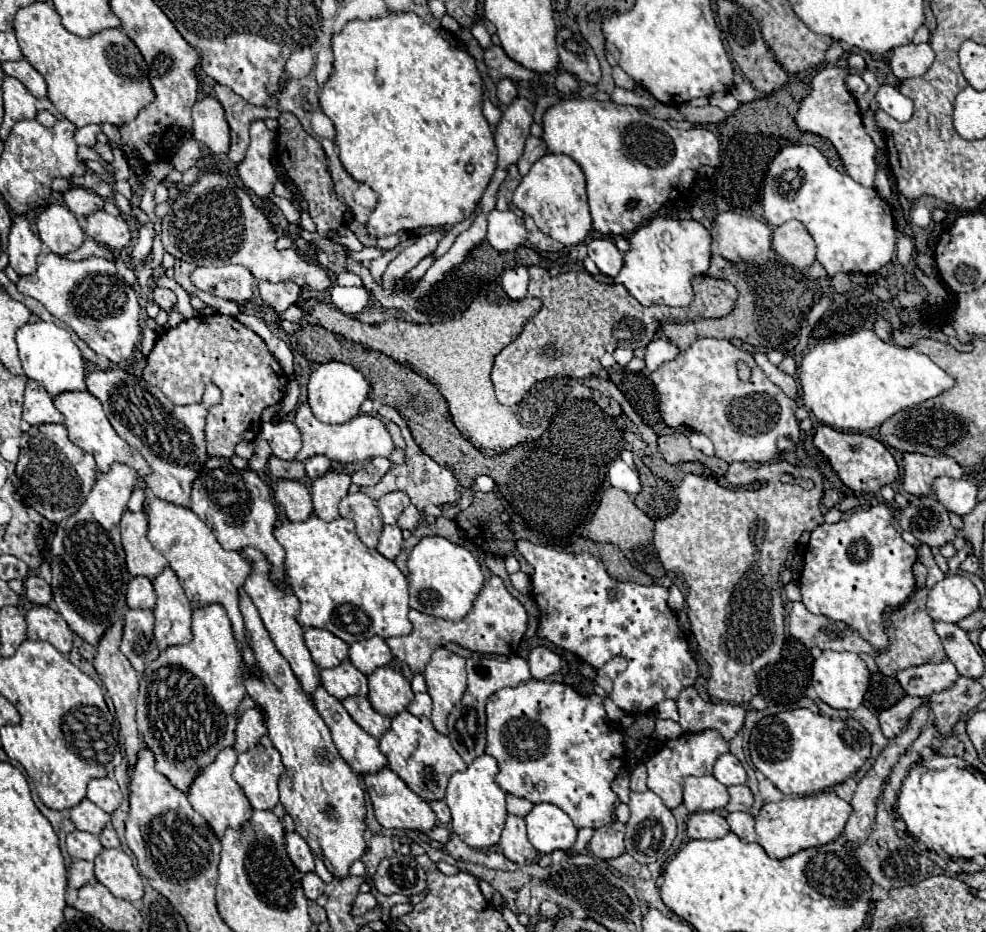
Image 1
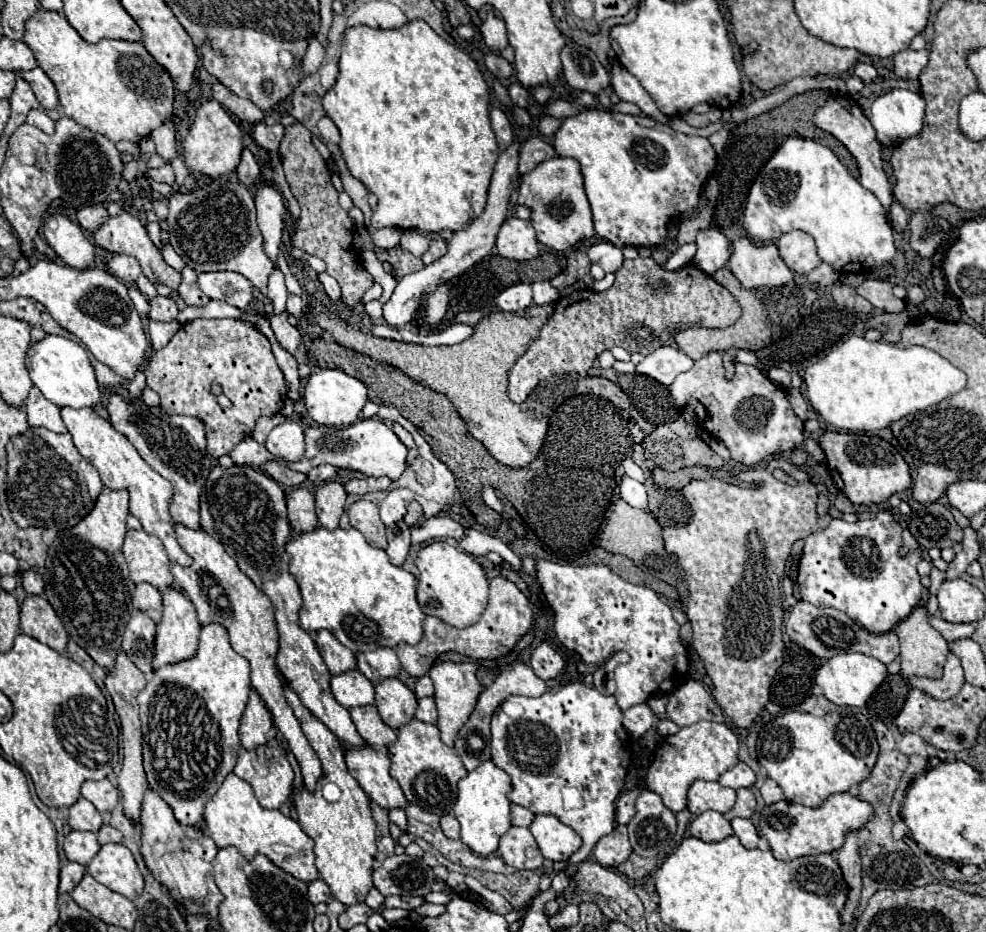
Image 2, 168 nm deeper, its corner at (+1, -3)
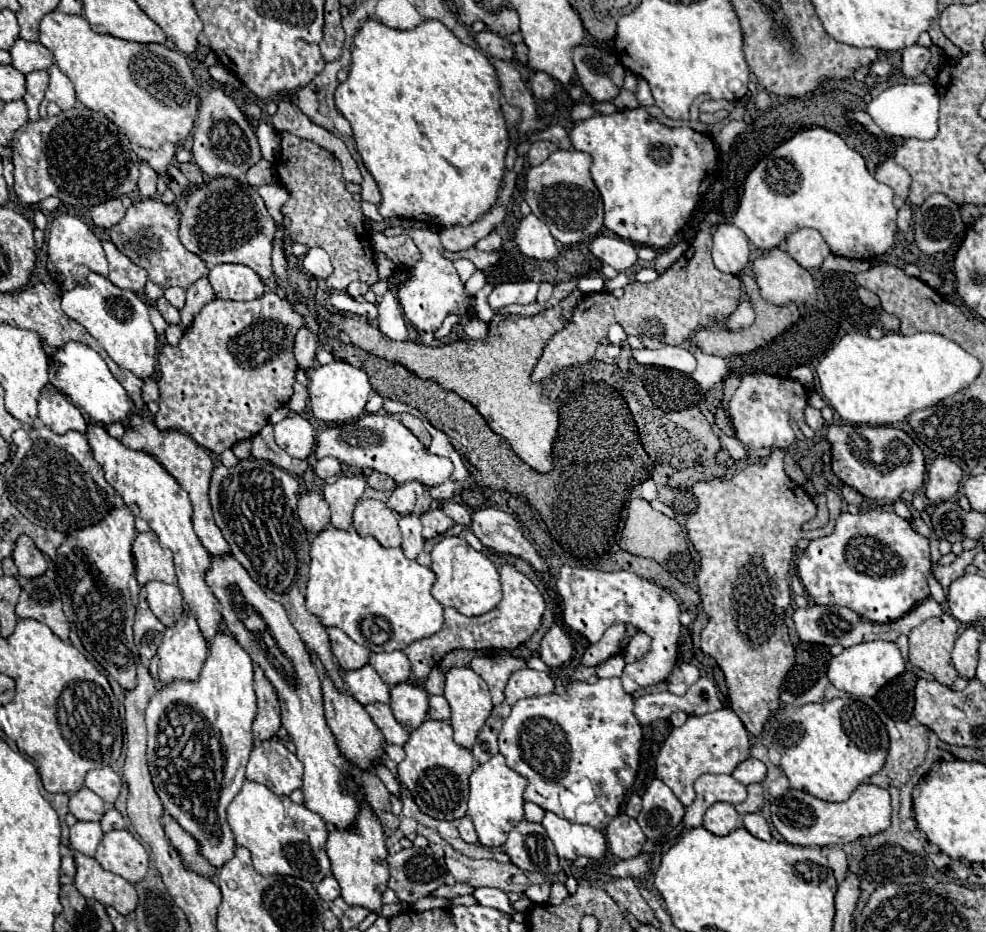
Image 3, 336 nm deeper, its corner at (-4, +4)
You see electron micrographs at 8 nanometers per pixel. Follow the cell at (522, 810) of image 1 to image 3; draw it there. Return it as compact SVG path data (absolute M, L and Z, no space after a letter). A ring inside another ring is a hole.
M526 802L526 804L524 804L524 816L526 816L526 820L530 820L530 822L542 822L544 810L542 810L540 806L532 804L532 802Z

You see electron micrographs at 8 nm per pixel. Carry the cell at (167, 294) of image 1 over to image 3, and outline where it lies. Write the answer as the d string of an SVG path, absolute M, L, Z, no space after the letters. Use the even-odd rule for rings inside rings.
M164 296L156 300L156 308L160 310L160 314L164 316L164 320L166 320L168 324L180 324L180 310L174 308Z

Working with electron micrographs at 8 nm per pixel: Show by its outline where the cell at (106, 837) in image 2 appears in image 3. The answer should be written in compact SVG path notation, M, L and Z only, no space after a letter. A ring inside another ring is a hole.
M114 808L114 810L108 810L108 812L102 816L100 824L102 824L102 830L104 830L104 832L110 832L110 830L124 830L124 828L126 828L126 822L124 822L122 814L120 814L116 808Z

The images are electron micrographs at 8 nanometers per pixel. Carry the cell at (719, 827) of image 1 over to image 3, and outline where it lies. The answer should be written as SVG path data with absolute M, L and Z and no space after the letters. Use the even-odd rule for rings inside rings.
M716 802L714 806L710 806L704 814L704 824L706 830L710 830L712 834L718 836L726 836L732 830L742 826L742 816L734 810L732 804L726 802Z

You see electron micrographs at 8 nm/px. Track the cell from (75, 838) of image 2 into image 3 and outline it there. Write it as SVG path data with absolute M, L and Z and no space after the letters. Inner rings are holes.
M76 822L70 828L70 846L86 856L94 856L102 840L100 822Z

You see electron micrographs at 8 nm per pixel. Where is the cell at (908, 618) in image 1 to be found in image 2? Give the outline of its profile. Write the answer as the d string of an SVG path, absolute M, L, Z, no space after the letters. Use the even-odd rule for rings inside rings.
M917 607L895 627L901 641L901 675L939 679L949 653L947 641L927 621L925 607Z

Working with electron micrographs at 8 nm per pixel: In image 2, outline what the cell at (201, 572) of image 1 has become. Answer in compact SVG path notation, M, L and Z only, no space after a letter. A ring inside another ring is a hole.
M175 523L175 531L177 531L177 539L179 539L181 547L193 557L193 565L189 565L189 567L171 565L175 583L195 605L201 625L209 625L209 623L223 625L229 633L233 649L251 663L251 685L263 697L267 709L271 711L275 727L281 731L289 749L297 757L305 787L311 793L315 793L315 785L321 777L321 761L319 761L317 753L311 749L307 737L301 731L301 723L297 721L291 705L285 699L285 687L289 687L289 681L279 677L279 667L277 667L279 633L277 633L277 621L275 621L275 607L253 585L253 581L245 573L241 573L235 559L231 559L225 553L223 545L219 541L215 541L209 533L205 533L203 529L195 531L195 529L183 527L179 523Z

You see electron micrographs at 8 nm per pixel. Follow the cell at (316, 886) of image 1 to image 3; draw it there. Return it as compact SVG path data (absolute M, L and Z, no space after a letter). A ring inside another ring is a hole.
M326 876L320 884L318 884L318 896L322 900L336 900L340 896L340 886L336 882L334 876Z

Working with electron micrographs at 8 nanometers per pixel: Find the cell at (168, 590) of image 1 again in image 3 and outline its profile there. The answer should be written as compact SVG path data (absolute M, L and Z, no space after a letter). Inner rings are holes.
M184 610L182 618L174 626L166 628L164 640L162 640L156 656L150 660L150 674L158 682L158 686L164 686L176 678L188 678L188 680L198 678L206 654L208 654L208 644L202 636L202 630L200 630L196 618L190 610Z

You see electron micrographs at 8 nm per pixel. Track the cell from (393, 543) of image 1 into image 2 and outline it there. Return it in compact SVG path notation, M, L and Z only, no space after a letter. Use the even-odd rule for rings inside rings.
M399 521L391 527L387 527L387 555L393 565L403 565L411 547L411 527L405 525L405 521Z

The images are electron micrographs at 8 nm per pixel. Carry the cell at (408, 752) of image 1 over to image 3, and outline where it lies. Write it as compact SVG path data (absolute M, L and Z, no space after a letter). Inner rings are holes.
M424 720L410 732L404 744L406 758L398 764L400 782L412 792L418 808L440 820L456 820L466 816L468 802L468 776L478 768L472 752L452 740L452 726L440 720Z

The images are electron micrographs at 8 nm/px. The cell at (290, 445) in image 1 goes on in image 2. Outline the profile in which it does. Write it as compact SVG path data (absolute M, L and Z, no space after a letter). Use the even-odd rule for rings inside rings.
M287 419L285 423L277 425L269 437L265 447L279 459L293 463L299 461L305 453L305 439L303 439L303 429L295 421Z

